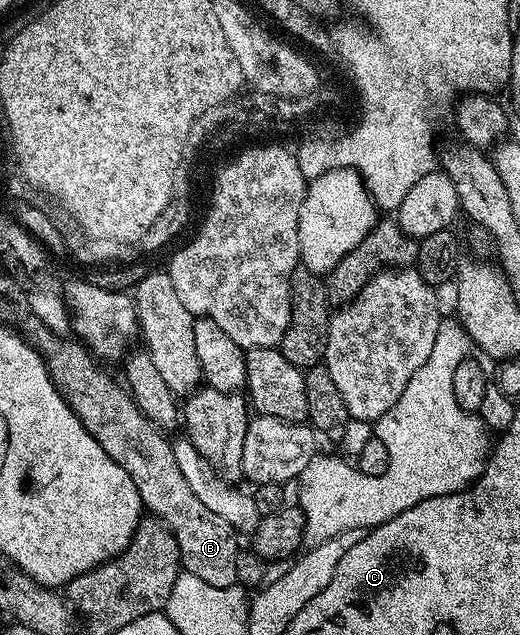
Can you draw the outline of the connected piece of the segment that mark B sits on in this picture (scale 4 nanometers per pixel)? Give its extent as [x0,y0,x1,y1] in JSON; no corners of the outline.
[20,313,240,588]

